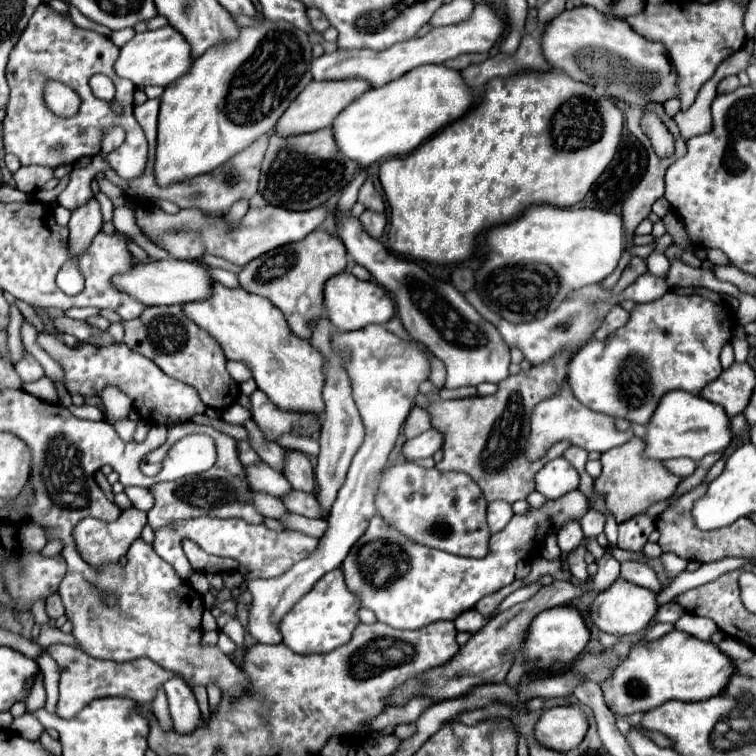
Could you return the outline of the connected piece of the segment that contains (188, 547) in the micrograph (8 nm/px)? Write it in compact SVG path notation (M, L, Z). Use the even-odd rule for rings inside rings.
M190 539L182 541L184 555L188 557L190 565L194 571L202 571L202 573L228 573L228 571L236 571L238 563L232 559L220 559L220 557L212 557L208 553L204 553L202 549Z

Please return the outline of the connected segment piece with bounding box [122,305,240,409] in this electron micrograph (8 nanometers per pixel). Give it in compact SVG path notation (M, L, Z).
M182 305L168 307L148 307L140 319L122 321L124 325L124 343L138 351L140 355L154 361L166 375L192 385L206 407L228 409L240 397L240 385L226 371L226 357L216 339L200 329L192 319L182 311Z

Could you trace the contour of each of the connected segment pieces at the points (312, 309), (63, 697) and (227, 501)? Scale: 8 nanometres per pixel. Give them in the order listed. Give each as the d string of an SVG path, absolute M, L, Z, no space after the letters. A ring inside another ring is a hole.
M318 229L298 243L288 243L268 251L266 255L256 257L252 263L248 263L242 269L238 277L240 277L242 289L270 299L284 313L290 329L298 337L310 339L312 335L310 323L324 313L324 303L322 303L324 283L332 275L342 273L346 265L348 265L348 259L346 259L346 247L342 239Z
M62 643L48 647L48 653L56 659L62 671L60 699L56 707L56 713L62 719L72 719L82 707L86 707L90 701L98 697L130 697L130 699L136 699L138 703L152 703L158 687L162 687L168 679L176 677L176 673L160 667L158 663L152 663L152 659L148 657L118 663L118 661L106 661L106 659L84 655L80 647L62 645Z
M186 421L186 423L180 423L178 429L170 429L166 443L160 445L156 451L152 451L148 457L144 457L144 461L140 463L142 473L150 473L148 465L158 467L158 463L162 463L162 459L166 457L166 451L174 445L174 441L178 441L180 437L186 437L190 433L206 433L216 441L216 449L218 449L216 465L206 473L184 477L184 479L178 479L178 481L172 481L172 483L156 483L156 485L152 485L150 493L154 497L154 507L148 511L148 519L150 519L152 529L174 523L178 519L202 517L202 515L208 515L208 517L240 517L240 519L244 519L248 523L262 523L262 515L252 507L252 501L250 501L250 491L252 489L246 483L244 467L242 467L242 463L238 459L236 439L232 439L232 437L212 429L212 427L196 425L192 421ZM174 509L180 509L180 513L174 513Z

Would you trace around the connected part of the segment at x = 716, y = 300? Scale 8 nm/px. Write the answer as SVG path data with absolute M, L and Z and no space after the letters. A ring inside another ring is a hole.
M678 287L670 289L658 301L648 305L636 305L630 315L630 321L620 327L606 341L592 339L588 341L568 363L568 385L572 387L576 399L590 407L612 417L624 417L630 423L646 425L656 411L658 399L672 389L682 389L692 395L698 395L704 385L716 379L722 373L720 351L726 341L732 337L734 315L722 301L722 295L706 287Z

